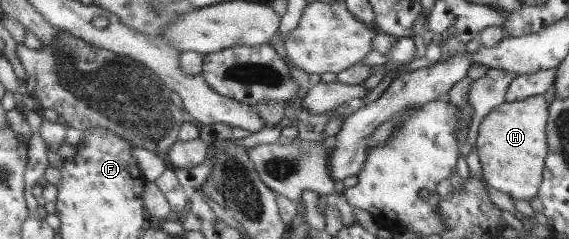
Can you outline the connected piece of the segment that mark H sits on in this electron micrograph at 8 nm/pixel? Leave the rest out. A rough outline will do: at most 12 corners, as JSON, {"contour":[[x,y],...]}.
{"contour":[[544,94],[501,102],[474,142],[489,187],[537,195],[548,155]]}

